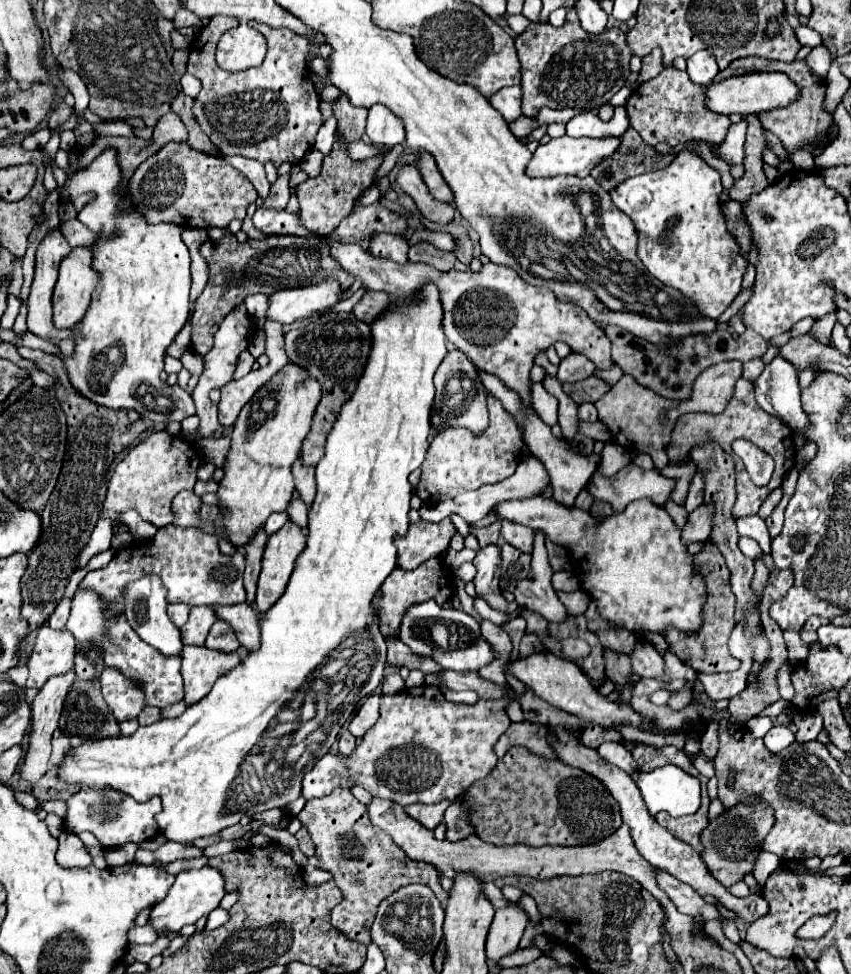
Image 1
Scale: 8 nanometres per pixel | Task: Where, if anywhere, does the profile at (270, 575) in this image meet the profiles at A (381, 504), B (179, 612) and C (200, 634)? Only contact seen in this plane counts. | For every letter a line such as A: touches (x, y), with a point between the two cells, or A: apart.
A: touches (290, 575)
B: apart
C: apart

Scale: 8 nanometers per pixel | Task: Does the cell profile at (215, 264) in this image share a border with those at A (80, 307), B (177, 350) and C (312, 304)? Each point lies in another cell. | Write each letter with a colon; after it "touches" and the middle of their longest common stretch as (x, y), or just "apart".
A: apart
B: touches (190, 333)
C: touches (310, 285)

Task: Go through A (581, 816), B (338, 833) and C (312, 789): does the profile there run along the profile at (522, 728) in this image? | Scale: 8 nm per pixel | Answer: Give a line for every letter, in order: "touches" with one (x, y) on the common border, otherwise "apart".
A: touches (528, 750)
B: apart
C: touches (498, 740)

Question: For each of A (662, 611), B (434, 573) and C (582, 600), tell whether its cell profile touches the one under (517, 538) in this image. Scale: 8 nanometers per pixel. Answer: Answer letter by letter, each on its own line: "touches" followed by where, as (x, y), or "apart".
A: touches (517, 523)
B: apart
C: apart

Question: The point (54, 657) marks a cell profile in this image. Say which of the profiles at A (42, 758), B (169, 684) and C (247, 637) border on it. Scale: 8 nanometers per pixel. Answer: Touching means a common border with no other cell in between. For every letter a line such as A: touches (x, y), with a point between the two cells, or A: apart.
A: touches (53, 676)
B: touches (73, 635)
C: apart

